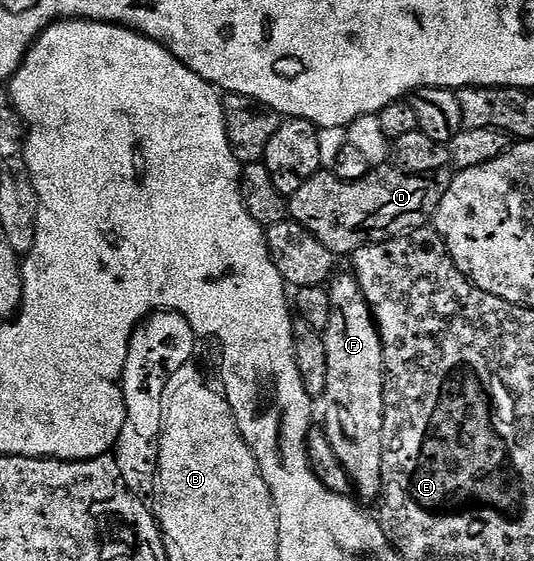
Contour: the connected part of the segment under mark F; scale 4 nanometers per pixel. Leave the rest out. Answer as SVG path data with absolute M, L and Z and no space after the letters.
M350 272L341 273L330 282L327 289L329 323L321 333L328 359L328 383L321 398L323 421L327 424L328 443L335 445L339 441L339 449L343 452L339 457L339 465L347 472L348 479L355 484L355 489L359 492L360 497L358 500L360 502L375 501L379 497L379 492L384 492L385 489L383 483L383 466L385 464L385 458L383 458L383 449L385 450L383 435L383 344L379 338L379 329L375 326L375 316L371 314L371 308L357 283L357 279Z

